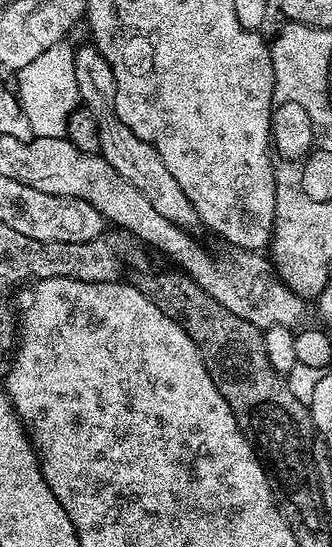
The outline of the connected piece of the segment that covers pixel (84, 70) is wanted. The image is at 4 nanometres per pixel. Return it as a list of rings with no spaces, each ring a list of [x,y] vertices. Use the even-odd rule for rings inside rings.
[[[92,44],[81,47],[78,45],[74,49],[73,55],[75,56],[75,84],[79,86],[79,96],[81,97],[80,105],[89,110],[91,116],[95,116],[95,120],[99,124],[101,157],[107,160],[107,164],[111,164],[111,168],[115,168],[115,172],[119,172],[119,176],[123,180],[135,184],[135,188],[139,188],[139,192],[143,192],[143,196],[147,196],[151,208],[155,208],[155,212],[159,212],[159,216],[171,220],[171,224],[175,224],[179,228],[190,232],[196,231],[199,219],[195,208],[191,204],[191,200],[187,200],[183,188],[179,188],[175,176],[171,176],[171,172],[167,172],[167,164],[163,164],[163,156],[159,156],[159,152],[151,142],[144,142],[139,136],[135,136],[135,132],[131,132],[131,128],[119,120],[113,107],[117,85],[115,76],[111,72],[111,64],[107,64],[107,60],[103,60],[103,56]]]

